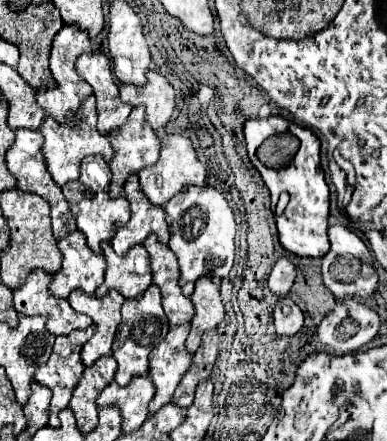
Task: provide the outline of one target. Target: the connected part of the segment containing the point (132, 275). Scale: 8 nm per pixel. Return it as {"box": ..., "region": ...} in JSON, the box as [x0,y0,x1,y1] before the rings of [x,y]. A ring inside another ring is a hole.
{"box":[94,242,152,300],"region":[[[104,242],[102,250],[106,256],[106,276],[94,296],[102,298],[108,294],[108,290],[118,290],[124,298],[138,300],[152,284],[150,258],[146,248],[134,246],[124,256],[118,256],[112,246]]]}

